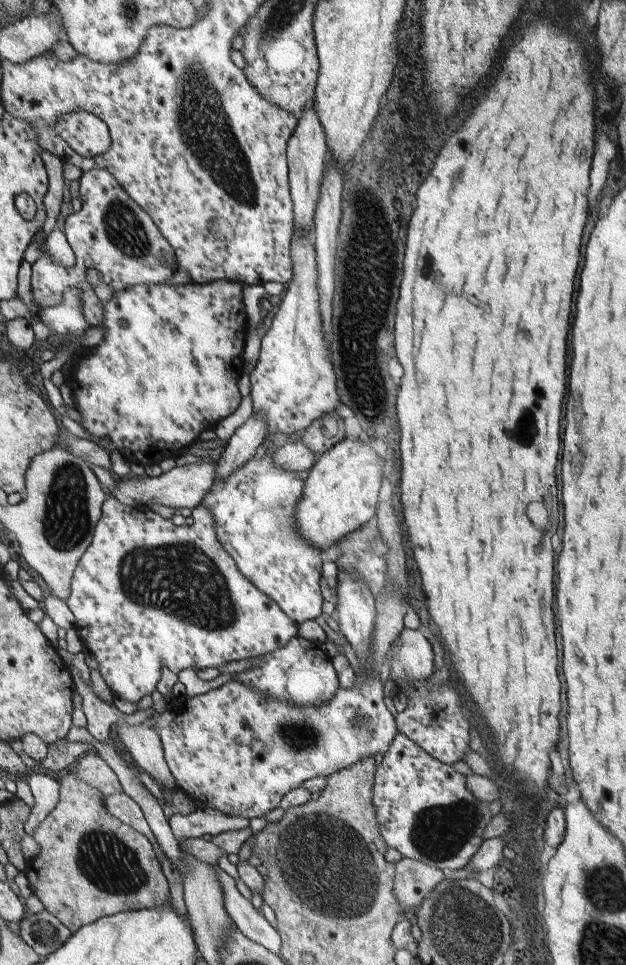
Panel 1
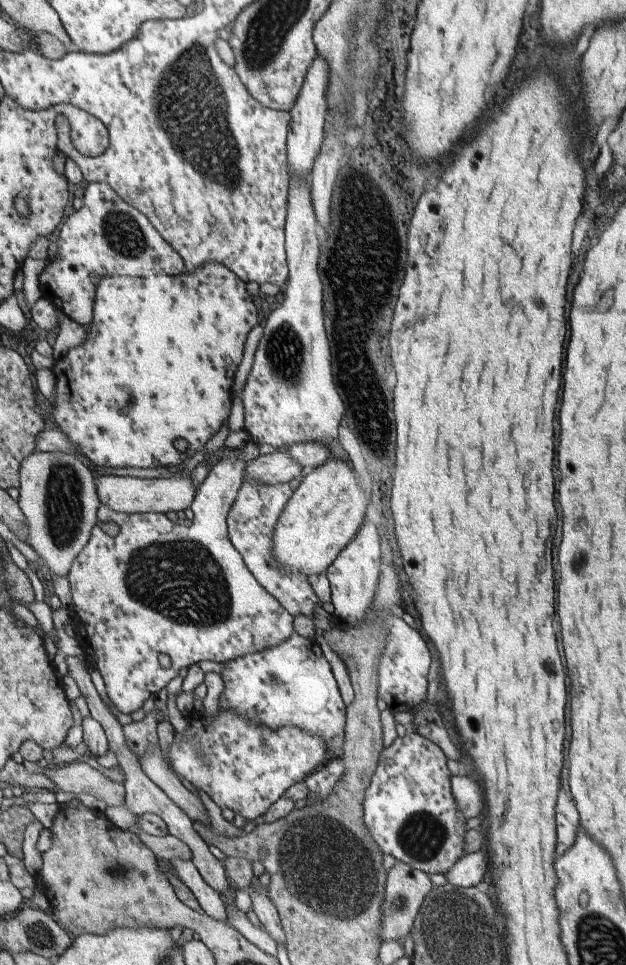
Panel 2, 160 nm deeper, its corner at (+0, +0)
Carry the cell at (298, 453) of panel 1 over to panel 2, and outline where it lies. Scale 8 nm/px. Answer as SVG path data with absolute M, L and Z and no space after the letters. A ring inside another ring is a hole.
M265 450L258 459L247 463L245 479L254 484L289 484L301 477L303 469L288 452Z

